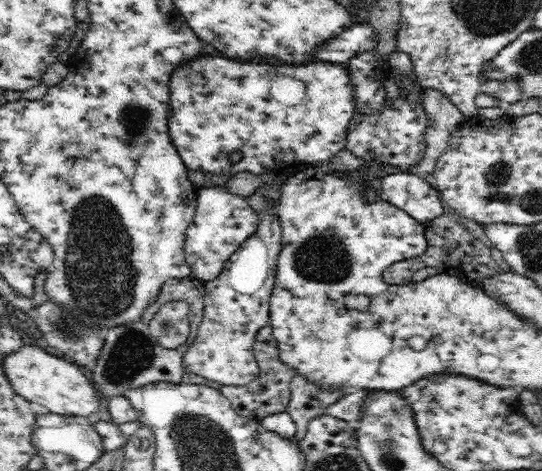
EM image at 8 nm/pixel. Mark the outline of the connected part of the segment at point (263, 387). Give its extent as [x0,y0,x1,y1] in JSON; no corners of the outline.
[215,338,297,421]

